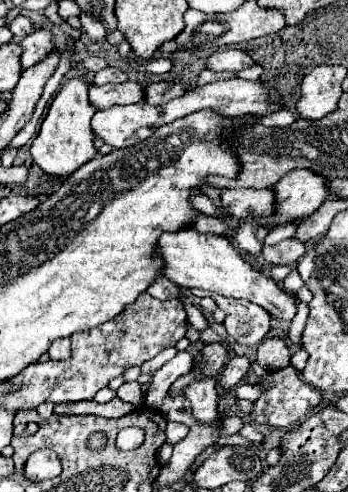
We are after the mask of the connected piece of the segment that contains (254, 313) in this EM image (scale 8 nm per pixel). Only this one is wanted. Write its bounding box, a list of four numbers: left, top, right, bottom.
[191,288,270,347]

